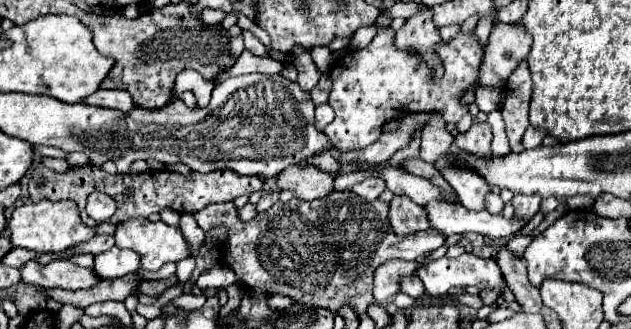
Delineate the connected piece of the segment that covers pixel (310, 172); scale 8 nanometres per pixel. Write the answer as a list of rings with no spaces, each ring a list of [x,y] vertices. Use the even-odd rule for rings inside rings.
[[[289,165],[277,177],[277,187],[293,191],[297,199],[313,201],[331,193],[333,177],[315,165]]]

